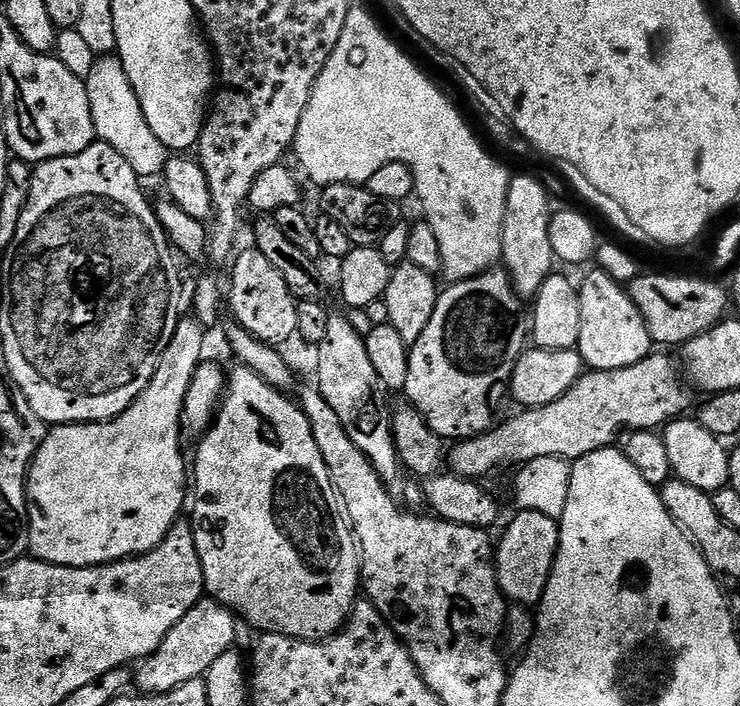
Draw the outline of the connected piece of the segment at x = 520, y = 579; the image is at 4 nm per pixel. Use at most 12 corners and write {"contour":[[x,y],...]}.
{"contour":[[521,509],[494,550],[501,592],[534,606],[560,544],[559,523]]}

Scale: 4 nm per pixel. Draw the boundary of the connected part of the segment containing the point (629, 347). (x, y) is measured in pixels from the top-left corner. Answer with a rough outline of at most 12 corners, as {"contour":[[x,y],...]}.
{"contour":[[579,281],[578,351],[589,369],[634,366],[652,335],[625,285]]}

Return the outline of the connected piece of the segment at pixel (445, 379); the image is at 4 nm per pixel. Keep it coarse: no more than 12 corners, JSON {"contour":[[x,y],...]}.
{"contour":[[507,271],[449,283],[407,403],[445,442],[493,427],[530,324]]}

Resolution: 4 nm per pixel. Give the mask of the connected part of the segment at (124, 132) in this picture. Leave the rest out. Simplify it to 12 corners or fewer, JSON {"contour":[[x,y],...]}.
{"contour":[[120,57],[86,83],[97,137],[137,176],[170,153],[150,130]]}

